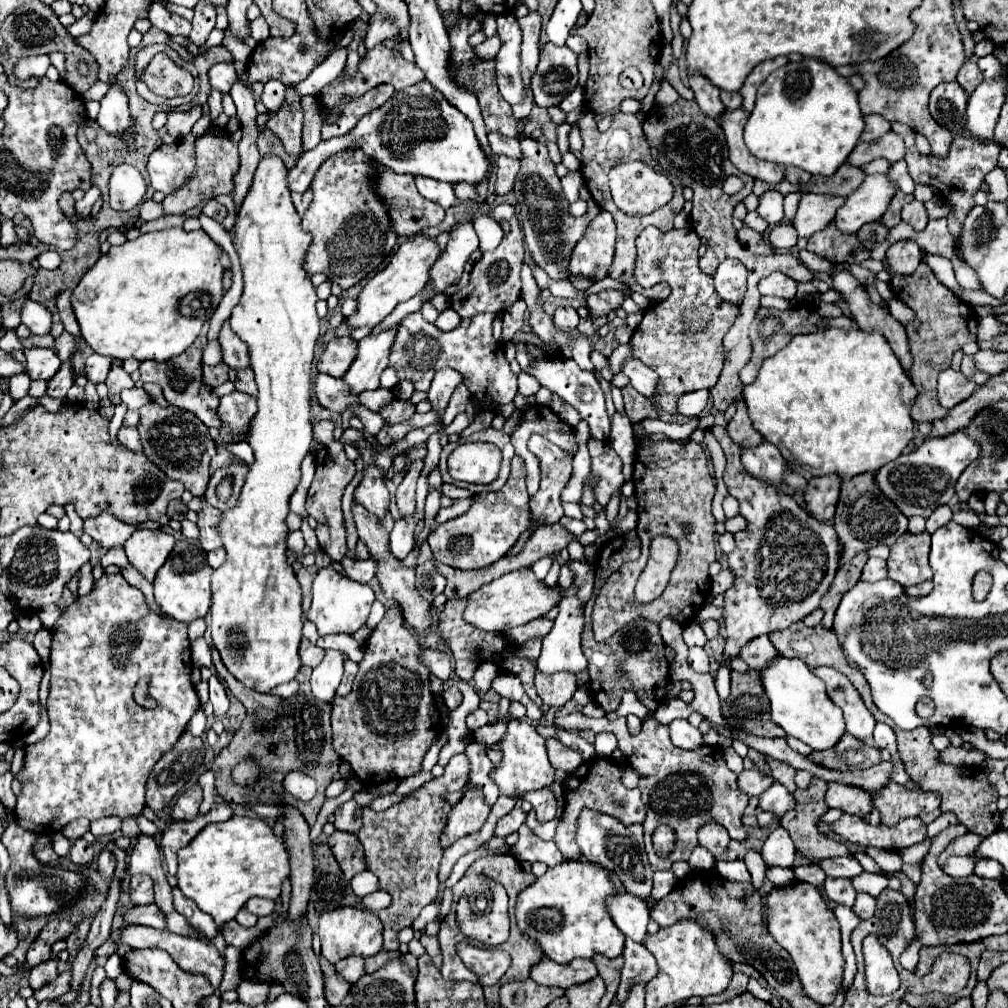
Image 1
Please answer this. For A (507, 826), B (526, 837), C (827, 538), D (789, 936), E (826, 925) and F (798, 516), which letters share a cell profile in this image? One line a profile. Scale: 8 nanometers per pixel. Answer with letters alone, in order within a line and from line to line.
A
B
C F
D E

